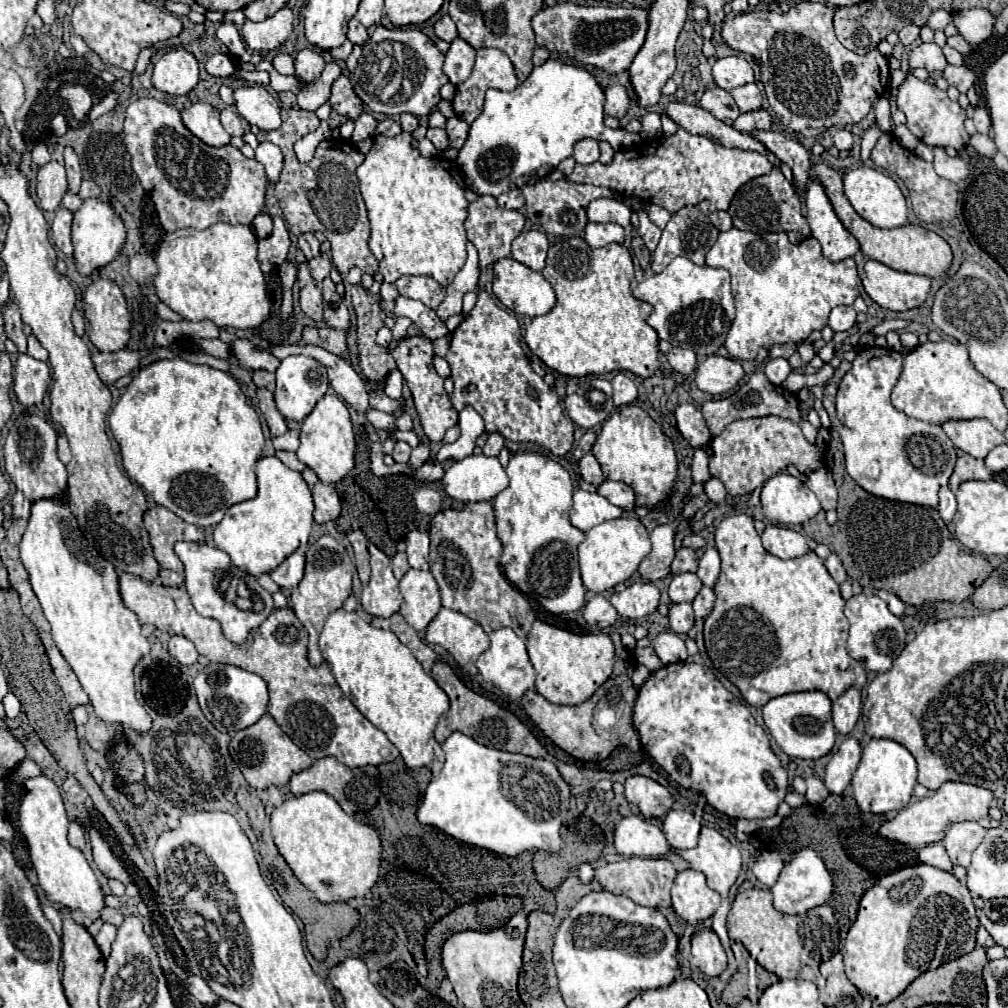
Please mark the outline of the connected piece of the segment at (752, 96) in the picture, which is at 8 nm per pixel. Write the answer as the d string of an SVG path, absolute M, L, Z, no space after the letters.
M744 84L740 88L734 88L730 94L742 112L754 112L762 106L762 92L756 84Z

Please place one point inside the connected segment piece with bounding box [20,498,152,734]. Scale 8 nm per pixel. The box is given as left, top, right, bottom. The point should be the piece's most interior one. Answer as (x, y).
(100, 638)

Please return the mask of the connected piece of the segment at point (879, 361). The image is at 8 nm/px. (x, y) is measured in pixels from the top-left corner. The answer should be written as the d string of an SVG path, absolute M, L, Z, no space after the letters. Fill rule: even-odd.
M872 346L858 352L852 368L842 378L836 394L836 410L842 422L840 438L844 444L846 470L852 480L856 480L870 494L888 500L936 508L940 472L946 468L946 474L952 474L954 462L957 461L956 448L940 426L914 420L904 412L896 412L890 402L890 394L900 374L902 354L890 348ZM906 438L908 454L904 450ZM916 466L920 466L920 470Z

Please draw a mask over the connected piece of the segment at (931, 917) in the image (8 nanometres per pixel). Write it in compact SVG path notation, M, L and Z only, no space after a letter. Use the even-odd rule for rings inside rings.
M928 864L906 866L880 878L862 896L858 918L848 930L844 942L846 976L862 994L868 994L876 1006L888 1004L896 996L900 996L920 974L938 968L946 960L954 960L972 952L976 942L976 928L976 908L966 886L962 886L950 872Z

